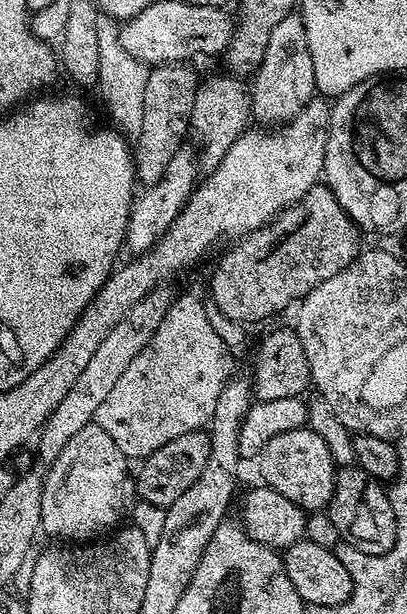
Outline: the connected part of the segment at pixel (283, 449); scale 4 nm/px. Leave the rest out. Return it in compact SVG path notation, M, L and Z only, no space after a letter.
M304 427L273 435L273 439L269 439L269 443L259 454L257 464L259 473L263 476L262 484L266 488L285 495L285 499L297 503L305 511L323 511L331 504L337 466L331 460L324 439L310 428Z

